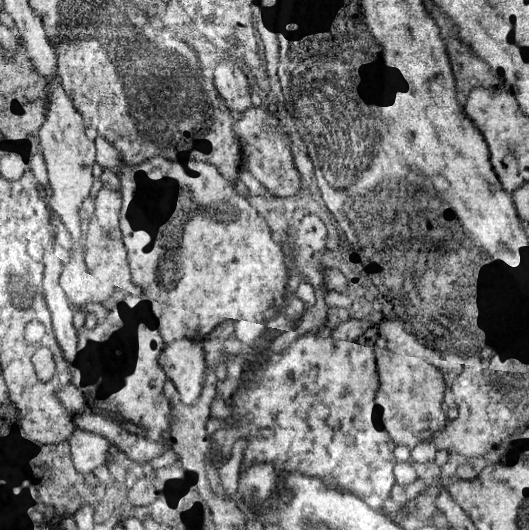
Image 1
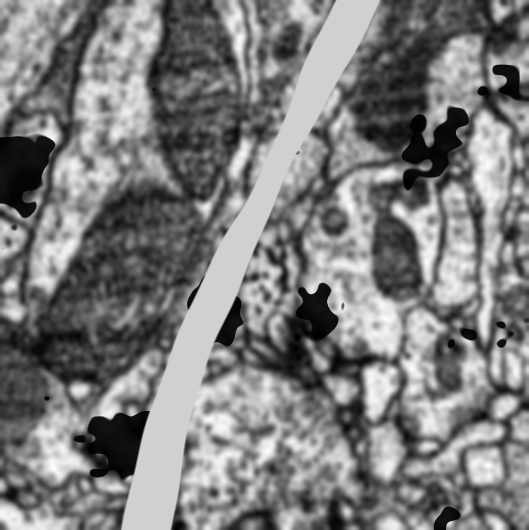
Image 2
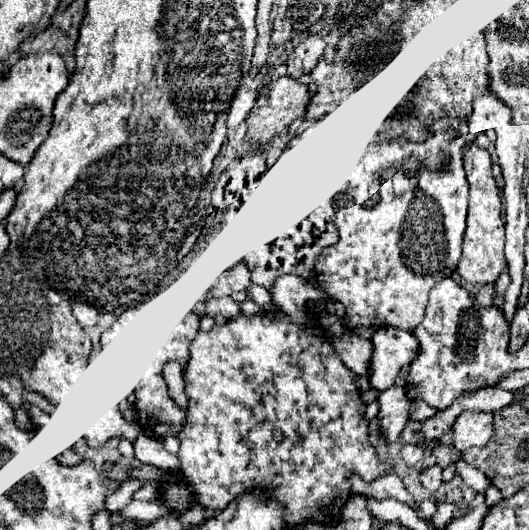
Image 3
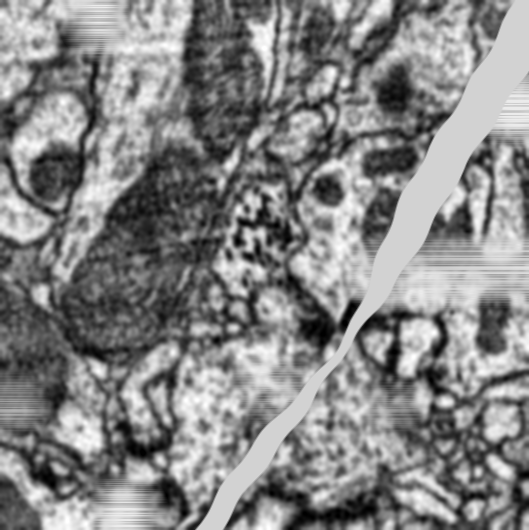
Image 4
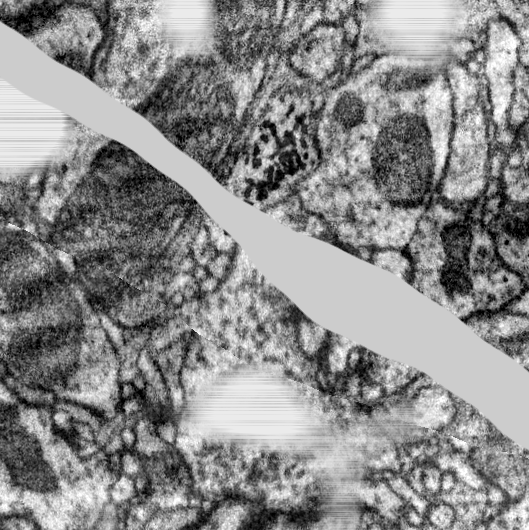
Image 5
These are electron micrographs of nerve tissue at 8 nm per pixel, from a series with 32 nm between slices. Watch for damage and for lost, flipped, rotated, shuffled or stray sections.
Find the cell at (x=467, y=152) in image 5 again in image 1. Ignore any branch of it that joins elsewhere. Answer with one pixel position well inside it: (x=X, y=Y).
(x=84, y=281)

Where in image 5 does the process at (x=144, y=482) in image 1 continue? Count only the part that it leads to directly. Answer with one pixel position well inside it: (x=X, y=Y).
(x=432, y=479)

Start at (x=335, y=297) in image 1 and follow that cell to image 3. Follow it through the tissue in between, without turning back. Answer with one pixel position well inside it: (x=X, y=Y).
(x=239, y=280)

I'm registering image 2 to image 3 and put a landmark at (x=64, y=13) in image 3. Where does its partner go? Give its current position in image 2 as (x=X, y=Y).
(x=56, y=72)

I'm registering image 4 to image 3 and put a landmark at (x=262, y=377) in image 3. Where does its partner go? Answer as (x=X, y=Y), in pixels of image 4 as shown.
(x=253, y=394)

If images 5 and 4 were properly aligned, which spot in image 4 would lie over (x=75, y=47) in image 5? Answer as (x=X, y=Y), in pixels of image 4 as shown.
(x=64, y=133)

